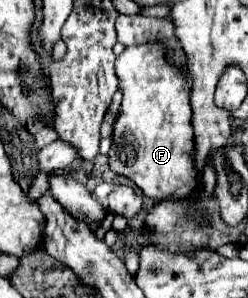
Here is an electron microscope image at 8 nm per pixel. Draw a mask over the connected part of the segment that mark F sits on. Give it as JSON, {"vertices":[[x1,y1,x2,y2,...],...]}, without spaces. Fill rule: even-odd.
{"vertices":[[159,43,127,47,115,61,115,71,119,77,119,89,123,93,123,103,113,125,111,149,109,149,109,167,115,173,121,173,143,191,143,195,161,201,169,197,185,197,195,189,197,171,193,167,193,129,191,129,191,105,189,105,189,85,183,69,179,69,169,59,169,49,163,49]]}

